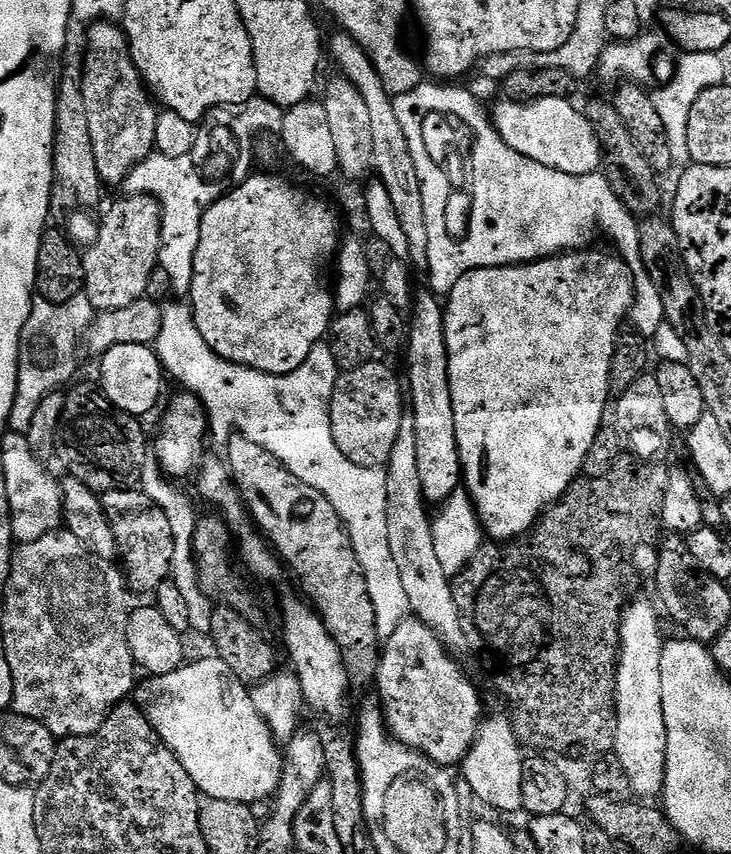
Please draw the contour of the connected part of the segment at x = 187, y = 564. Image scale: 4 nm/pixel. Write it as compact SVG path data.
M150 458L144 467L144 473L140 479L139 487L148 495L170 518L170 530L174 530L174 559L170 562L170 578L178 586L178 590L186 597L186 603L190 606L190 626L197 633L204 634L212 631L212 613L214 611L214 601L207 596L200 585L200 575L196 565L196 555L194 554L194 530L198 519L198 511L192 505L192 500L180 488L171 488L169 477L165 476L160 468L160 463L155 458Z

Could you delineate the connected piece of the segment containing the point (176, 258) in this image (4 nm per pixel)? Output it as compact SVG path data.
M159 154L147 156L141 164L134 165L132 173L124 179L122 185L123 191L127 195L152 196L159 202L160 217L162 218L159 267L164 268L166 274L170 274L173 293L180 298L188 298L192 295L194 254L198 254L198 238L202 234L202 218L214 199L213 193L208 193L208 186L210 186L209 181L202 178L201 169L196 166L191 156L170 158L169 156L161 156Z

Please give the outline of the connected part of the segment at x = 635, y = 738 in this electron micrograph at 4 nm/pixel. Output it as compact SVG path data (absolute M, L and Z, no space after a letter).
M636 598L624 609L624 619L620 622L620 654L616 662L616 746L614 755L618 758L618 762L622 762L622 770L626 770L627 776L630 777L633 797L644 802L655 801L652 799L655 796L657 799L663 793L664 779L666 778L666 718L662 714L662 650L665 641L660 640L660 620L656 617L657 605L653 604L648 600L637 600Z

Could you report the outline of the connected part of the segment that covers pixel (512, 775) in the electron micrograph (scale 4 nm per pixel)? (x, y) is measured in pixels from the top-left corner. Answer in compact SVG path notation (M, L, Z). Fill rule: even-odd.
M507 715L492 716L480 725L480 733L472 744L468 757L462 762L464 780L468 788L484 804L497 808L500 812L520 812L523 809L522 800L522 770L524 769L525 753L520 753L522 747L518 739L517 729Z

